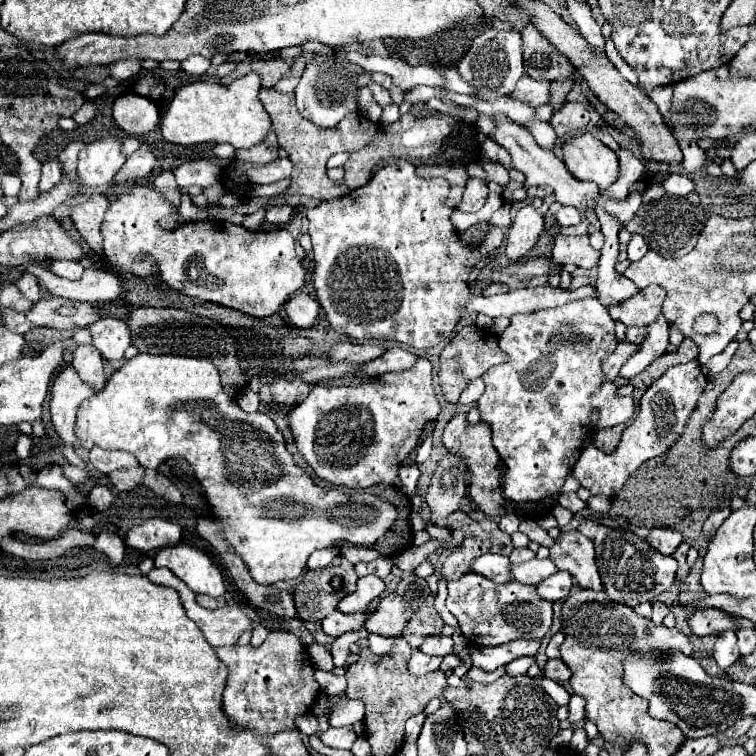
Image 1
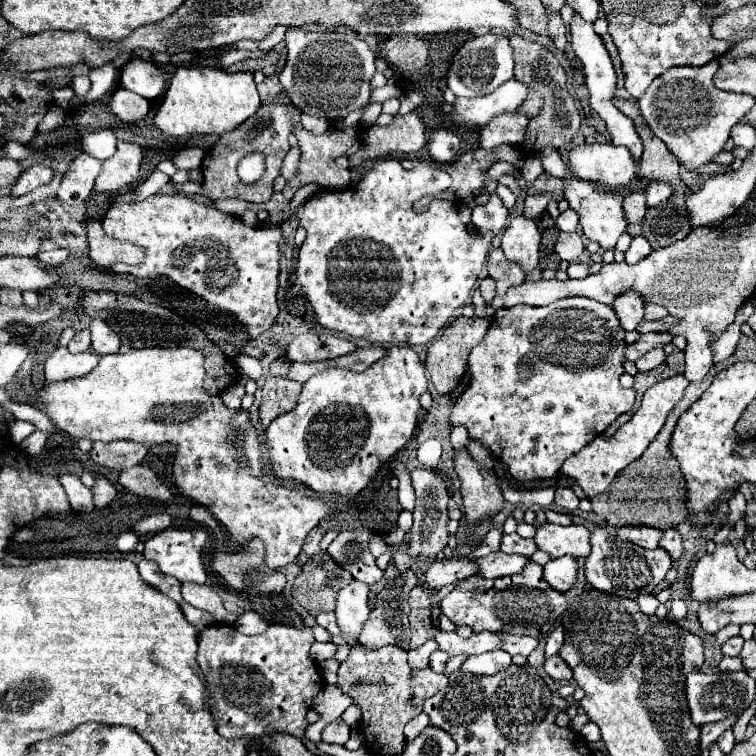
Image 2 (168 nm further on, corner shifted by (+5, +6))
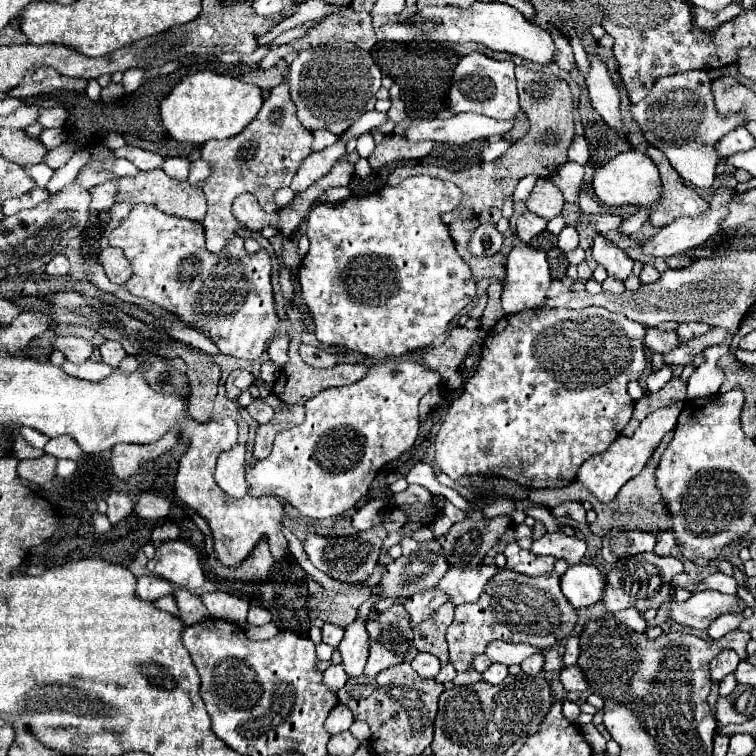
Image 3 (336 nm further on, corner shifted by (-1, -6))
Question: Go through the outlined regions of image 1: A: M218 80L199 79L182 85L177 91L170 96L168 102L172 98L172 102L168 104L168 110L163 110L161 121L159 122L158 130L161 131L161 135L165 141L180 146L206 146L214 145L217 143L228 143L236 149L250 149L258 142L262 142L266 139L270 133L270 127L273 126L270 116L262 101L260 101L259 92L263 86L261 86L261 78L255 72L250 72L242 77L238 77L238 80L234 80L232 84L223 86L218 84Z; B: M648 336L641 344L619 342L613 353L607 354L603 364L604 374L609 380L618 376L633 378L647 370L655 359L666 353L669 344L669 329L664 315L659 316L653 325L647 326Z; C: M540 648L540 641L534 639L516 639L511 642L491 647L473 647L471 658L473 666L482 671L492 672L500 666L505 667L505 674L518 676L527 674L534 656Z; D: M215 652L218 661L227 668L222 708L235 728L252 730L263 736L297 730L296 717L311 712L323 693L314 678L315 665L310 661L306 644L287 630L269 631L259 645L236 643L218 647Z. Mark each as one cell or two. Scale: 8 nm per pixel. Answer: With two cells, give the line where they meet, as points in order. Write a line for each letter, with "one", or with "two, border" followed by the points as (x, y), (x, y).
A: one
B: two, border (639, 344), (637, 351), (621, 366), (618, 372), (619, 375)
C: two, border (533, 657), (521, 656), (507, 662), (505, 666)
D: one

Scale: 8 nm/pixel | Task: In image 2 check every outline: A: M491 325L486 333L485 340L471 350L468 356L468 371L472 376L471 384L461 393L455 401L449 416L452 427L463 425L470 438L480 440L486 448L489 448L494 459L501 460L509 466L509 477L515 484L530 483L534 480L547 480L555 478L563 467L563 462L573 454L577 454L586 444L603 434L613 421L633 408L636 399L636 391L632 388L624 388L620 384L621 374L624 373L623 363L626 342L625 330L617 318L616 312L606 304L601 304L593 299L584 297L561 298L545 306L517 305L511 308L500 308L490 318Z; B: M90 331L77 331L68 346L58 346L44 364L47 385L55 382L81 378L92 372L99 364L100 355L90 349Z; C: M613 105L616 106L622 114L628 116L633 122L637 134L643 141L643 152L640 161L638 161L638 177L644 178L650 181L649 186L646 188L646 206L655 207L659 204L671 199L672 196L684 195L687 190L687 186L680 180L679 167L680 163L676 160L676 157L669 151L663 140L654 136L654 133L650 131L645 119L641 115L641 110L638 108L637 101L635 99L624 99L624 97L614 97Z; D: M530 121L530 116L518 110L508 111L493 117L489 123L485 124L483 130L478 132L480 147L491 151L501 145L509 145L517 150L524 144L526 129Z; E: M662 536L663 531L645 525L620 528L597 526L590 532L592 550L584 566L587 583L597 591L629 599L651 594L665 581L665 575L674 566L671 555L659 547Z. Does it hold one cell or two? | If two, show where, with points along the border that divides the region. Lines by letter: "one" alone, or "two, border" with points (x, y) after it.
A: one
B: two, border (65, 347), (72, 353), (90, 350)
C: two, border (650, 181), (659, 179), (668, 182), (674, 188), (674, 195)
D: one
E: two, border (613, 528), (612, 531), (618, 538), (627, 539), (646, 548), (658, 547)

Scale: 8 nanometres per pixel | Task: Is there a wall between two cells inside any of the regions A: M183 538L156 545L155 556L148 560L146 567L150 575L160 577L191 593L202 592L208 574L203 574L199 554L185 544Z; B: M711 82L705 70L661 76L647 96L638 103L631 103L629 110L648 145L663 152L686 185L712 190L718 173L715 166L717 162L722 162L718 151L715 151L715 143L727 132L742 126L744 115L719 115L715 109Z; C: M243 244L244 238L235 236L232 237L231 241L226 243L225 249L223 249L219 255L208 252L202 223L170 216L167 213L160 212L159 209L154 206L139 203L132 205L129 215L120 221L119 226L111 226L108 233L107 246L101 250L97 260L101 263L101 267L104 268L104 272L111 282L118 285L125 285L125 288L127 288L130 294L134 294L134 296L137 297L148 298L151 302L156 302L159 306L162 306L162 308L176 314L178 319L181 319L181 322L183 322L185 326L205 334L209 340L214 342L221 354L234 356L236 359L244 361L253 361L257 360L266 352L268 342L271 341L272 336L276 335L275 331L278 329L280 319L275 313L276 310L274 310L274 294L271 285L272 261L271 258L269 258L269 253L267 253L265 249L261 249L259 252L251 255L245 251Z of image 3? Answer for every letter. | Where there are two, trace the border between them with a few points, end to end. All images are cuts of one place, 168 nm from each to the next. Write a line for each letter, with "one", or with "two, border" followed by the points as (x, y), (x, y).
A: one
B: one
C: two, border (107, 246), (117, 247), (133, 270), (125, 284)

